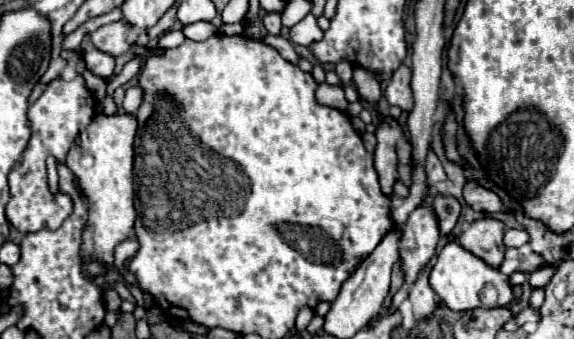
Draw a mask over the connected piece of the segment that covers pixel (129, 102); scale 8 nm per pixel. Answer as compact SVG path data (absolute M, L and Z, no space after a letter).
M130 87L128 91L126 91L126 97L124 97L124 105L122 105L122 109L126 111L126 113L136 113L138 111L138 107L140 107L140 103L142 103L142 97L144 97L144 91L142 91L142 87Z

